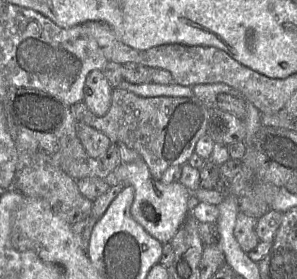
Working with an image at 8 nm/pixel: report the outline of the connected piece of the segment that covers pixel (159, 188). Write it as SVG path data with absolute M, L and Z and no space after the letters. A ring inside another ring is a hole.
M92 158L82 161L72 161L68 166L63 165L60 169L76 181L86 177L98 177L108 183L109 186L120 183L133 186L135 195L131 206L131 216L152 237L162 244L171 242L188 215L187 201L191 192L179 181L166 184L161 182L161 180L154 179L146 162L142 158L138 158L138 160L132 163L121 163L112 172L103 171L99 165L99 160Z

